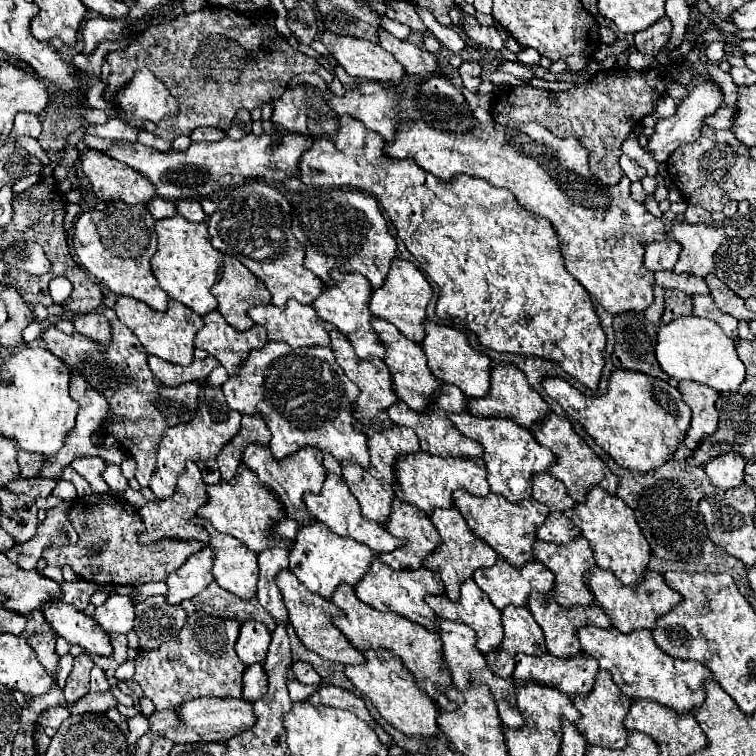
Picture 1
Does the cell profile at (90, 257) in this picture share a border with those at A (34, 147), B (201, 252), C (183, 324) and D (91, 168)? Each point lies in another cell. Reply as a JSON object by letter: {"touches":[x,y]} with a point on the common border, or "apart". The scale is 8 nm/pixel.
{"A":"apart","B":{"touches":[151,265]},"C":{"touches":[145,303]},"D":{"touches":[127,202]}}

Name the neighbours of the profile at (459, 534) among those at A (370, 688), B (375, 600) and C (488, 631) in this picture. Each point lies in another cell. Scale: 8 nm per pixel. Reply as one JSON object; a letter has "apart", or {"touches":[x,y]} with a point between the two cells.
{"A":"apart","B":{"touches":[441,580]},"C":{"touches":[459,592]}}

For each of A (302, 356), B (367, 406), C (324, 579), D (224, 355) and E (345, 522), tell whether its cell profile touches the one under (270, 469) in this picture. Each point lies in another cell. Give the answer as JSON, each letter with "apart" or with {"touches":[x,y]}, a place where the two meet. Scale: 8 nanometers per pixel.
{"A":{"touches":[293,453]},"B":"apart","C":{"touches":[308,524]},"D":"apart","E":{"touches":[313,493]}}

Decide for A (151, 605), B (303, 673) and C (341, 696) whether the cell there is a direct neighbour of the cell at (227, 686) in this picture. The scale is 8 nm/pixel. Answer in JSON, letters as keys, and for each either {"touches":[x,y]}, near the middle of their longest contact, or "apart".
{"A":{"touches":[167,641]},"B":"apart","C":"apart"}

